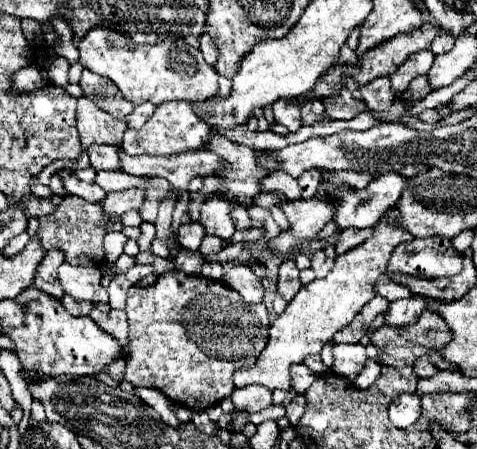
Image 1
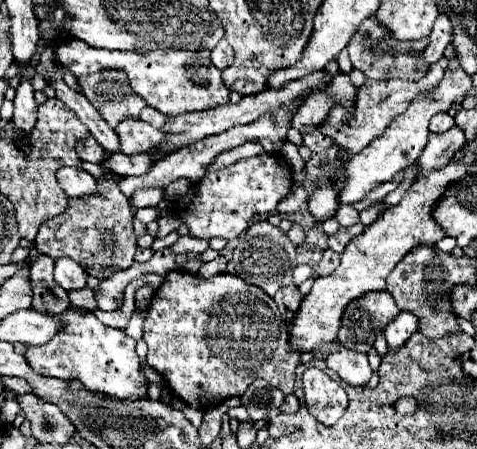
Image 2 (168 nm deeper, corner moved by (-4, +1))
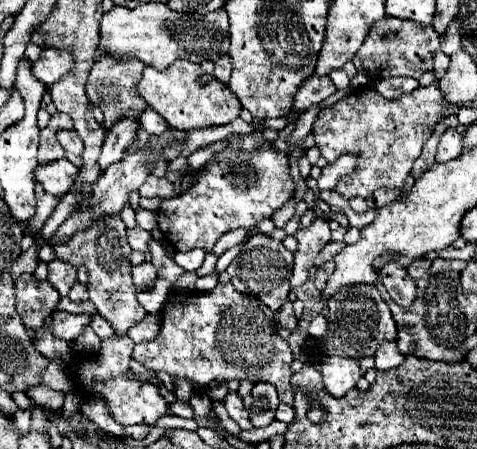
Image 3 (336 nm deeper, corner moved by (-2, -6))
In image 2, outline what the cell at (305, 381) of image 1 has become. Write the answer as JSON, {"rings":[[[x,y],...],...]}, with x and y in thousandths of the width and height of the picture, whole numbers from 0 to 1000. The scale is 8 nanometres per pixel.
{"rings":[[[356,604],[310,679],[289,697],[302,706],[302,759],[310,768],[306,808],[344,835],[348,862],[394,906],[432,920],[465,893],[507,880],[532,844],[562,849],[595,880],[616,875],[616,826],[629,813],[629,786],[608,777],[604,724],[574,666],[545,639],[520,635],[512,621],[482,608],[428,621],[394,604]]]}

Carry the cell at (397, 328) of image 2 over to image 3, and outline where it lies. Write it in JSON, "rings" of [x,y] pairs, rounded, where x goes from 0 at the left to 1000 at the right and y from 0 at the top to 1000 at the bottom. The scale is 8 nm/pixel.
{"rings":[[[809,762],[792,775],[792,784],[784,788],[784,820],[788,824],[818,824],[818,820],[834,820],[843,811],[847,793],[834,784],[830,762]]]}

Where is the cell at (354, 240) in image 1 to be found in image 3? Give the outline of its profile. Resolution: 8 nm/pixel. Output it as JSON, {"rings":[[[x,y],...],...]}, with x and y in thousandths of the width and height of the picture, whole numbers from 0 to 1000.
{"rings":[[[692,539],[692,543],[683,543],[675,557],[671,557],[671,566],[662,570],[662,579],[658,579],[658,592],[667,597],[667,592],[675,592],[675,588],[683,588],[688,579],[696,579],[717,552],[721,552],[725,543],[721,539]]]}

